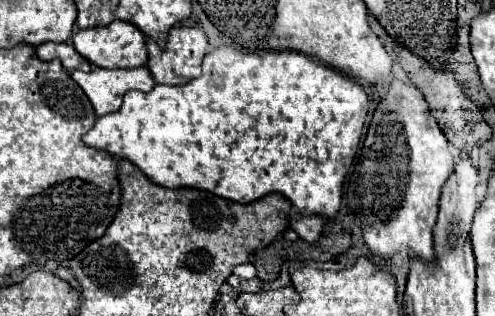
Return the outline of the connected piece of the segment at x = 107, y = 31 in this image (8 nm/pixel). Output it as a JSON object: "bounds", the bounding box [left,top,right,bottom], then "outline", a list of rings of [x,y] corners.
{"bounds":[72,21,148,69],"outline":[[[114,21],[106,27],[78,29],[72,35],[72,45],[84,59],[104,69],[136,69],[136,67],[142,67],[148,59],[144,35],[132,23],[126,23],[126,21]]]}

